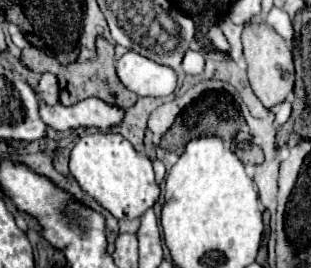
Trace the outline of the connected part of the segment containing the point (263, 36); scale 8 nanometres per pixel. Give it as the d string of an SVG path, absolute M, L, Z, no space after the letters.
M248 23L242 31L242 45L248 61L248 79L256 97L264 107L274 107L276 103L284 101L294 89L294 63L286 41L266 23Z

